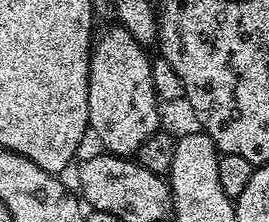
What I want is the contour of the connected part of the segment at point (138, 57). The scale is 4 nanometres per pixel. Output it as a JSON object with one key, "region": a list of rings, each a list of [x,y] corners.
{"region":[[[112,25],[93,42],[89,64],[89,130],[92,135],[99,137],[99,142],[103,145],[100,147],[106,153],[135,156],[138,155],[141,144],[160,129],[160,103],[157,101],[154,76],[151,74],[152,59],[147,58],[148,51],[139,45],[123,25]]]}

